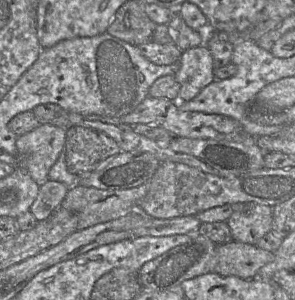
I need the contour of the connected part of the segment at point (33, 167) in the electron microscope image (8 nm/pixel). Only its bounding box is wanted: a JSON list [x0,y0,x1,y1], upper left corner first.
[16,124,66,186]

